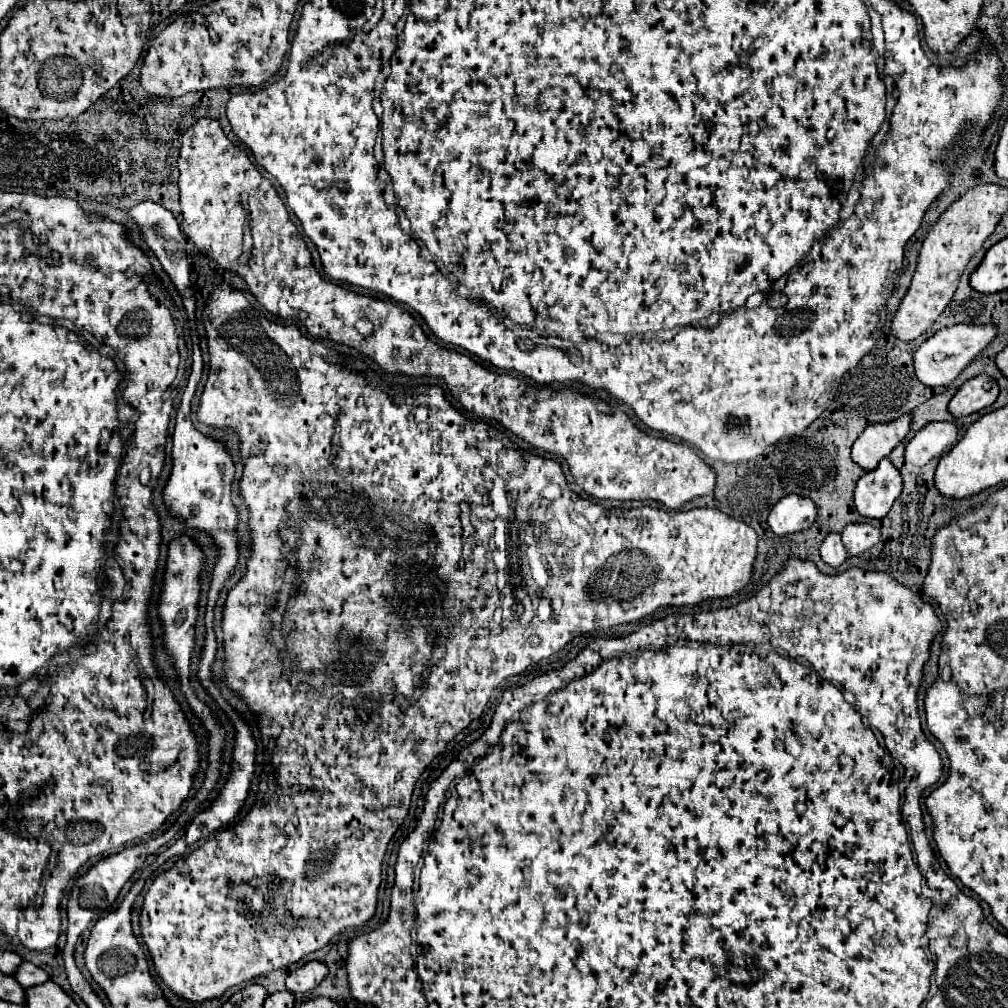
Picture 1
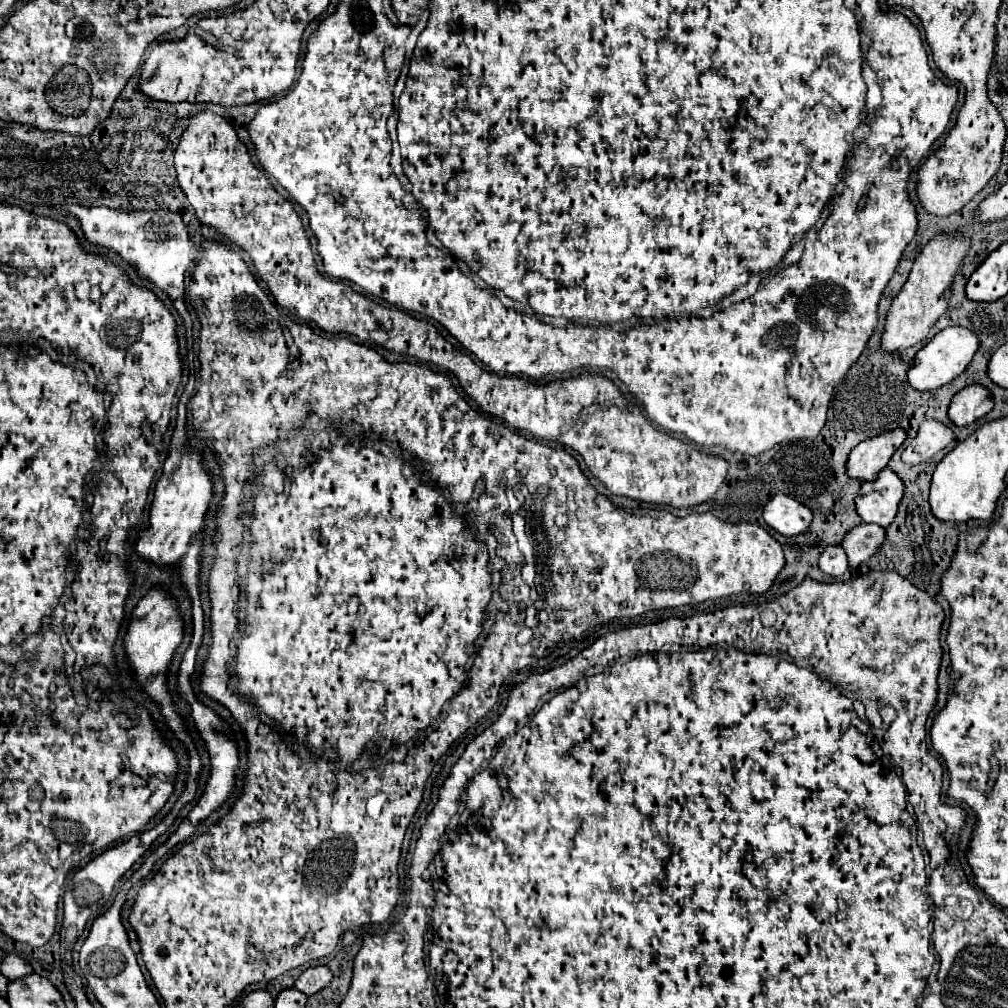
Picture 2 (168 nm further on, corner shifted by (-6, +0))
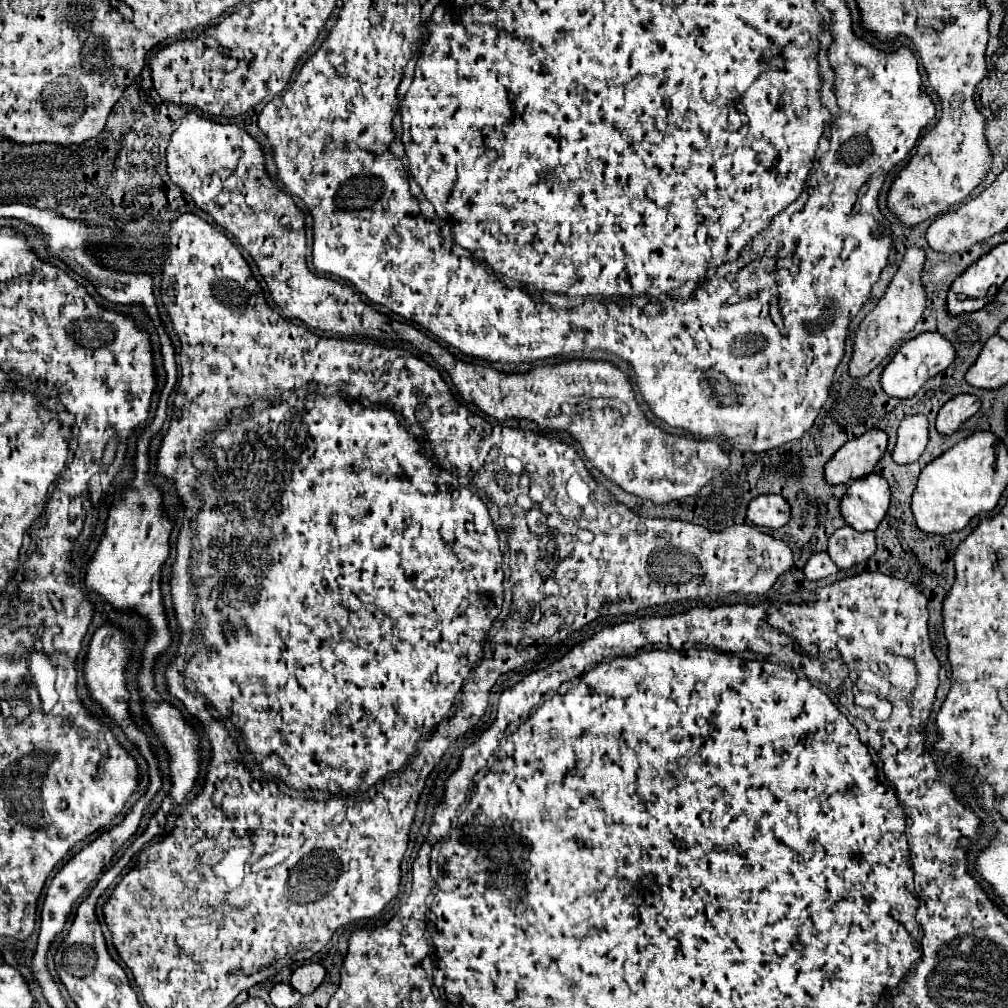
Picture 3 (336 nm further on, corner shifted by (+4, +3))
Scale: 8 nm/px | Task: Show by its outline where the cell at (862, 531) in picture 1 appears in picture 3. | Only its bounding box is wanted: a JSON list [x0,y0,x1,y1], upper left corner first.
[828,525,876,569]

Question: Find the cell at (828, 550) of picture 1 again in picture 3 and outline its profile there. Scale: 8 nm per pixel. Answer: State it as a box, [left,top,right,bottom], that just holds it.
[804,551,838,581]

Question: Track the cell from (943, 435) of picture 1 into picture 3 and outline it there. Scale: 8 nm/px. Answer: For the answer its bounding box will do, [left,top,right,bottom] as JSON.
[894,415,928,465]

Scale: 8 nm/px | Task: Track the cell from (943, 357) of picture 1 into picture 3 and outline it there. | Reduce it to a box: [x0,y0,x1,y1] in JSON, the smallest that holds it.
[882,333,956,399]

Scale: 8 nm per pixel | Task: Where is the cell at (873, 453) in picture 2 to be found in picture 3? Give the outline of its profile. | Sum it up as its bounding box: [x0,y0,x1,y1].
[826,429,888,485]

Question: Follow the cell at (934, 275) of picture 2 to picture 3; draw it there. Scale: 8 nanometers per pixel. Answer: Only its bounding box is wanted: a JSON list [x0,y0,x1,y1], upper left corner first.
[850,247,926,377]

